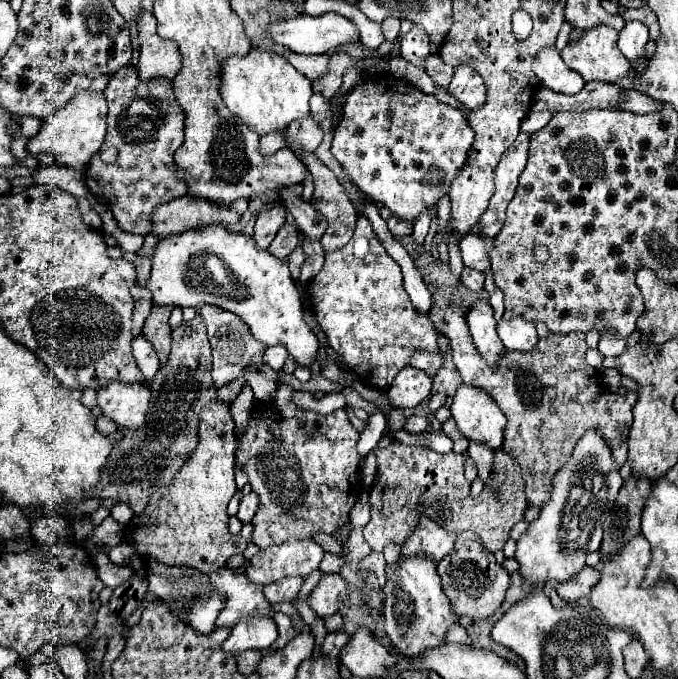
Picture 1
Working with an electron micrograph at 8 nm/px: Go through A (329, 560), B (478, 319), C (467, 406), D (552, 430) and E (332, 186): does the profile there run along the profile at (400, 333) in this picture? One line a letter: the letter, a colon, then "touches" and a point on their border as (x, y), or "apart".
A: apart
B: apart
C: apart
D: touches (433, 325)
E: touches (349, 239)

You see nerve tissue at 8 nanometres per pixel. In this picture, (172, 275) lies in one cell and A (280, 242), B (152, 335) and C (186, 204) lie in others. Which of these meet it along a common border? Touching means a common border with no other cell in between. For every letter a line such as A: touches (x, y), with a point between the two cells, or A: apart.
A: touches (275, 255)
B: touches (165, 305)
C: touches (193, 228)

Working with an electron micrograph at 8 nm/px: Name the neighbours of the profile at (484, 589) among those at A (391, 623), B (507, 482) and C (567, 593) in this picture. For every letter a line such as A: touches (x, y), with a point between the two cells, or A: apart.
A: touches (444, 592)
B: touches (485, 546)
C: apart

